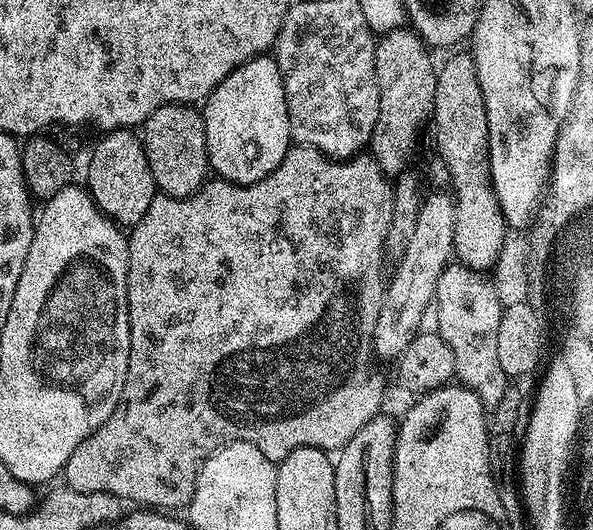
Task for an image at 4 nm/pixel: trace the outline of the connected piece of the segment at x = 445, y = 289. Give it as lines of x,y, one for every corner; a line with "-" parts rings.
458,262
448,263
444,268
441,278
437,278
435,287
435,299
433,301
433,316
435,312
434,327
439,333
439,337
449,346
453,354
455,363
455,373
458,383
473,392
483,404
484,409
494,410
500,400
499,395
503,390
503,385
509,381
505,370
501,370
501,362
497,362
497,326
501,326
501,314
504,305
501,302
500,293
496,285
490,279
486,280
486,275
478,274
474,269
464,267

